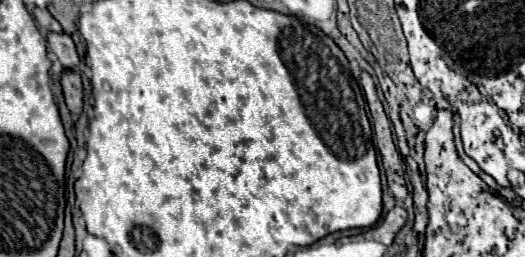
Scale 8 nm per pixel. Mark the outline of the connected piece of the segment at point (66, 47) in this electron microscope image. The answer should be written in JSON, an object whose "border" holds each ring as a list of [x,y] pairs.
{"border":[[[50,32],[48,36],[48,48],[58,56],[60,64],[66,70],[76,70],[80,64],[80,58],[76,54],[76,46],[68,34],[54,34]]]}

